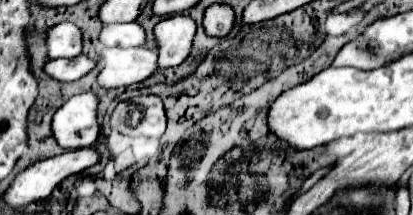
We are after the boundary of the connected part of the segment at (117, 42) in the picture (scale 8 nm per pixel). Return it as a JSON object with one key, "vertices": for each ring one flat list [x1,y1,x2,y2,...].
{"vertices":[[138,22,128,24,106,24,100,34,100,44,108,48,128,48,142,46,146,42,146,32]]}

